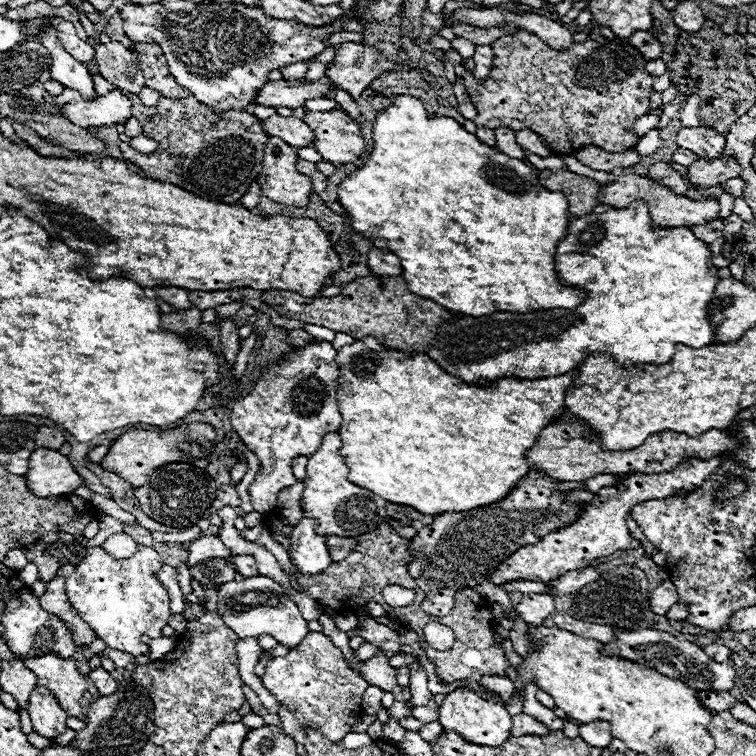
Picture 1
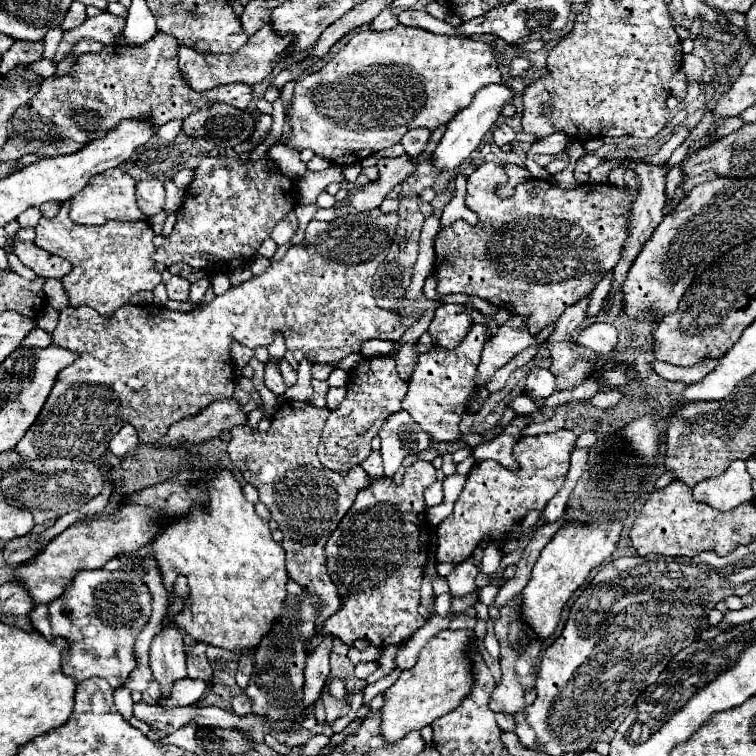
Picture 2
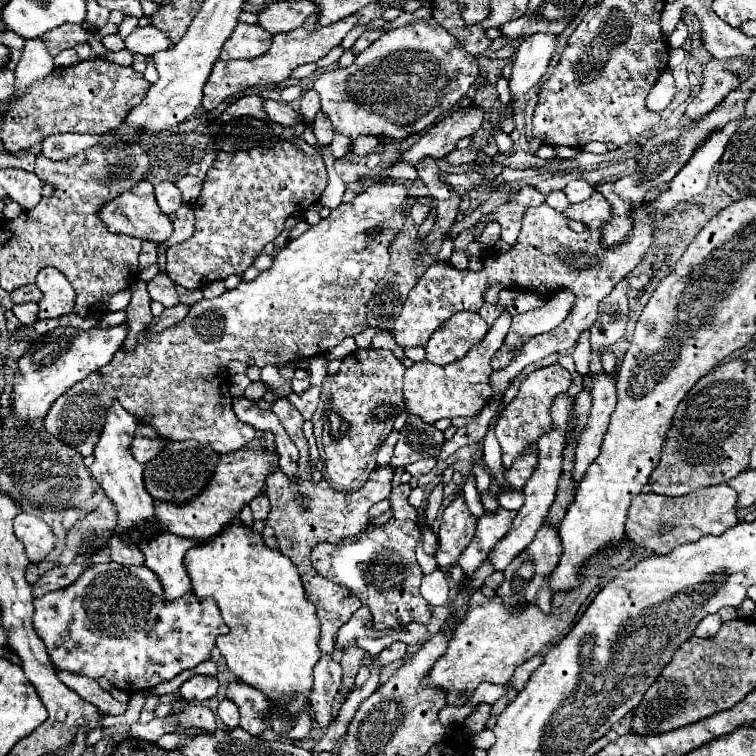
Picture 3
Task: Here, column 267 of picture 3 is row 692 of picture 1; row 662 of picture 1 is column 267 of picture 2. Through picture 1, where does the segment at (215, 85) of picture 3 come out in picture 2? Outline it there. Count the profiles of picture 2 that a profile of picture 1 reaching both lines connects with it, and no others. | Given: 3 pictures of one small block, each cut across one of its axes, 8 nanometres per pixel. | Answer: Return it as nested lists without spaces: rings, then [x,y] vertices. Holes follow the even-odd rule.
[[[266,24],[256,34],[252,34],[250,40],[238,52],[234,52],[230,56],[226,56],[226,54],[198,54],[190,48],[180,48],[178,60],[180,60],[180,70],[188,74],[190,88],[194,88],[196,92],[204,92],[204,90],[210,90],[216,86],[232,84],[232,82],[242,82],[242,84],[250,84],[250,86],[262,82],[276,68],[276,64],[292,52],[292,46],[294,46],[292,34],[280,36],[272,24]]]

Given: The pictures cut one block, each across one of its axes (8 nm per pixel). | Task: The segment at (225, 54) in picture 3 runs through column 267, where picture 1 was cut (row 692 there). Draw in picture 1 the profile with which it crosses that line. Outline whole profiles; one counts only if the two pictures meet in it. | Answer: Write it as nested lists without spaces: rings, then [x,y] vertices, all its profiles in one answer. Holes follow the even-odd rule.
[[[36,684],[36,690],[32,692],[32,698],[28,700],[28,714],[34,724],[34,730],[40,736],[56,738],[68,728],[66,726],[68,714],[60,708],[58,700],[52,696],[52,692],[46,686]]]

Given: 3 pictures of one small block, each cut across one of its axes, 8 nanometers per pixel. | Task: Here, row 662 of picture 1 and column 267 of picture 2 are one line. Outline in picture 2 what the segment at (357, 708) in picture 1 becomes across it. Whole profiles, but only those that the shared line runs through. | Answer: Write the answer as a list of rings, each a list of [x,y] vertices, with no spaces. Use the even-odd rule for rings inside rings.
[[[380,208],[362,214],[348,214],[332,222],[312,220],[306,228],[306,240],[288,248],[282,260],[272,262],[260,276],[232,286],[226,294],[216,296],[212,302],[200,304],[186,314],[154,304],[126,304],[120,312],[114,312],[110,320],[98,316],[98,312],[86,306],[76,310],[68,306],[60,310],[60,322],[52,332],[52,342],[62,348],[76,350],[82,356],[60,372],[58,384],[54,384],[52,394],[42,408],[42,416],[38,416],[36,424],[30,426],[24,440],[16,444],[16,450],[28,458],[60,456],[94,462],[106,454],[108,438],[114,436],[124,422],[138,430],[140,442],[156,442],[174,422],[202,412],[202,408],[212,402],[228,400],[233,396],[235,377],[229,367],[232,364],[232,342],[240,342],[254,350],[256,346],[270,346],[274,334],[280,332],[288,350],[300,350],[314,356],[318,362],[340,362],[348,354],[360,352],[362,342],[372,340],[382,332],[390,332],[400,324],[400,316],[376,306],[372,294],[372,286],[373,293],[374,290],[394,290],[396,302],[406,294],[412,280],[412,276],[398,276],[398,268],[402,268],[402,264],[382,264],[396,228],[398,212],[384,214]]]

